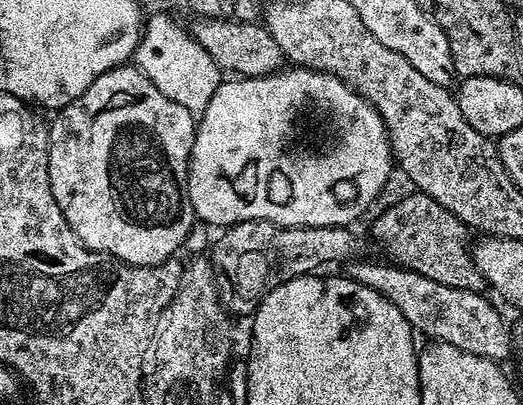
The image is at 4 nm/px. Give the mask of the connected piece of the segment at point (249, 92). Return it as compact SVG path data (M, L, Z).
M285 67L266 77L243 77L222 80L221 86L211 97L211 103L199 114L193 134L193 150L189 156L189 201L198 222L228 227L241 221L270 221L286 227L323 227L324 225L352 226L373 205L373 200L385 189L389 176L395 173L395 158L389 148L389 135L376 109L360 97L346 81L341 81L332 73L322 73L316 69Z

